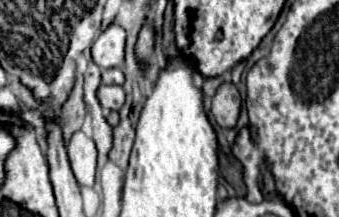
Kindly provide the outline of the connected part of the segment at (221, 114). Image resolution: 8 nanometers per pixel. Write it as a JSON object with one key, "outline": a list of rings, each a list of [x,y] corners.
{"outline":[[[223,82],[213,96],[211,114],[215,116],[215,122],[221,128],[233,128],[237,124],[239,110],[241,110],[239,90],[231,82]]]}

